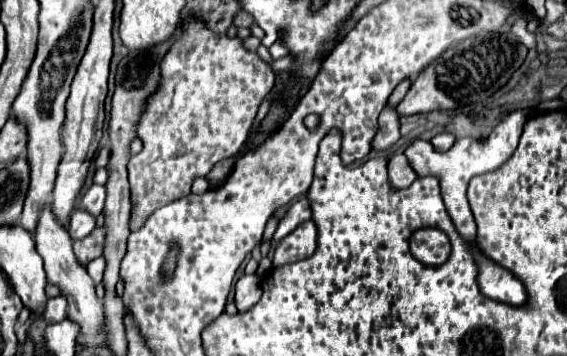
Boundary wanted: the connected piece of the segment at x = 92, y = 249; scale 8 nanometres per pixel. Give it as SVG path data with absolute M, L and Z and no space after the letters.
M98 226L84 240L74 242L74 252L76 252L80 264L88 264L96 256L102 256L102 250L104 250L104 226Z

